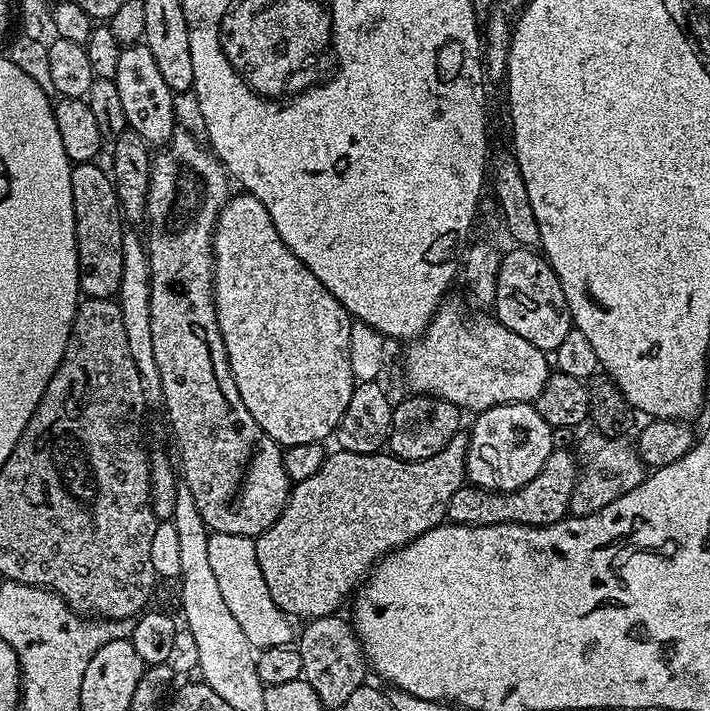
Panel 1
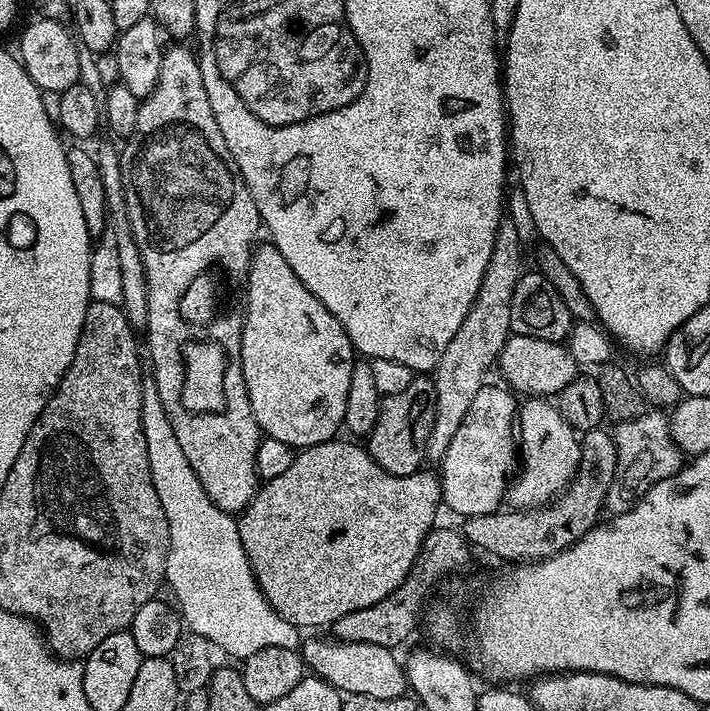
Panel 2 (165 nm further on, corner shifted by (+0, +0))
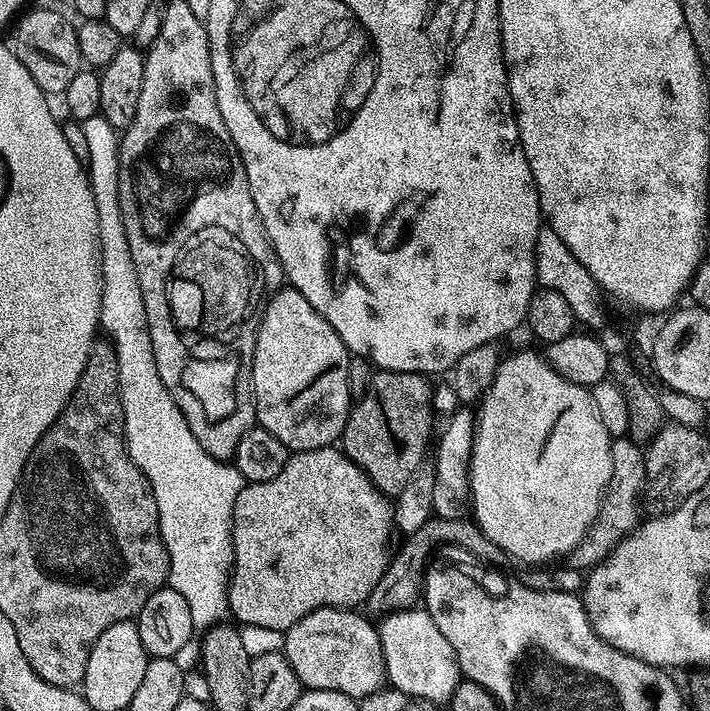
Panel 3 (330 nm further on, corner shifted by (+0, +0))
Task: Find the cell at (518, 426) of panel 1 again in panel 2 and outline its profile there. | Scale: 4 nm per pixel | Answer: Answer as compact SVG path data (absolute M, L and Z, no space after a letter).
M485 386L474 394L474 402L470 402L470 410L466 410L466 418L462 418L462 426L458 426L450 450L446 450L438 468L443 507L457 512L460 518L501 511L510 481L518 468L518 440L514 435L518 424L518 400L507 387L499 387Z

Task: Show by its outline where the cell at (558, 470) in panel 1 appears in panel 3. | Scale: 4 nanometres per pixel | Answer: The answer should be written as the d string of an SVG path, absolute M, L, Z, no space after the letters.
M627 438L612 440L612 473L608 489L604 491L604 499L600 501L600 509L594 522L586 530L579 544L570 553L571 567L591 570L602 563L613 550L621 544L624 537L635 530L638 523L638 501L642 496L644 479L644 452L641 445Z

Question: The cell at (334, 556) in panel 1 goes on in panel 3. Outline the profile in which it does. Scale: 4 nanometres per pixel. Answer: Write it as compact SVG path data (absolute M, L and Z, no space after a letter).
M329 446L318 450L294 452L289 455L286 466L270 482L245 483L244 489L234 502L232 515L232 575L228 582L228 608L231 615L241 620L241 625L249 628L265 628L275 632L287 632L290 626L297 624L306 614L319 608L346 608L356 610L367 601L368 595L378 586L382 574L388 568L390 549L394 533L394 504L384 493L379 492L370 482L370 478L339 447Z

